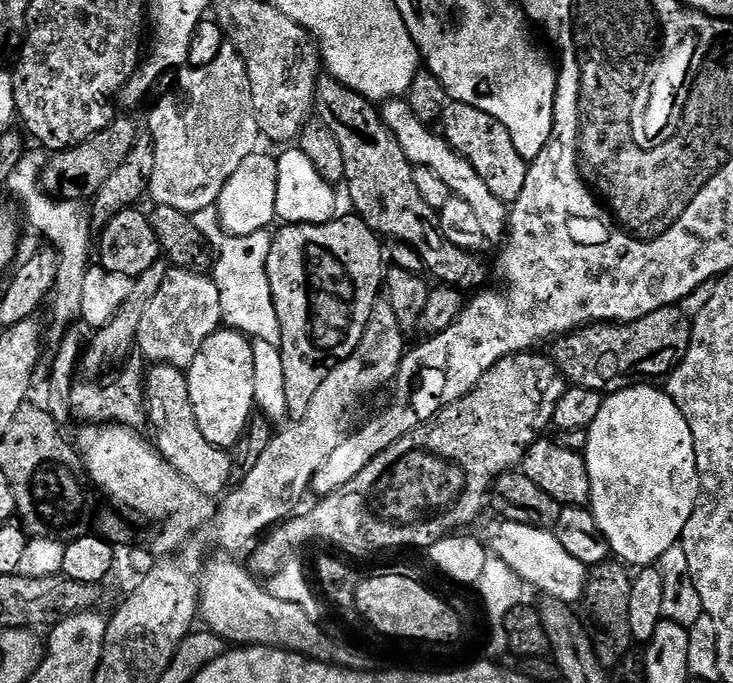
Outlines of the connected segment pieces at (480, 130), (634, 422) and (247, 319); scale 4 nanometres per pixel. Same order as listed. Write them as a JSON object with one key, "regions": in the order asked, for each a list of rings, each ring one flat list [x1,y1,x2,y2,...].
{"regions":[[[455,102,449,103,444,109,443,124,442,135,450,147,456,149,459,156,467,158,482,182,490,186,498,199,509,206,515,204,518,194,522,194,522,186,526,186,529,161,524,160,518,150,514,150,514,138,510,138,510,130,482,110]],[[639,384,605,395,598,418,586,431,588,441,582,455,590,474,590,507,608,539,611,555,628,566,655,565,666,551,681,543,684,527,696,513,701,497,694,438,682,410,678,410,667,391]],[[217,205,204,207,191,215,194,228,213,250,212,277,219,290,220,313,225,325,240,331,252,340,260,340,279,347,281,324,274,308,273,295,266,262,269,261,273,235,260,231,253,237,237,238,228,235,220,222]]]}

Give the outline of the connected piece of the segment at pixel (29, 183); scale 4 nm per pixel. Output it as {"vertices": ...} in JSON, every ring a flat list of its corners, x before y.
{"vertices":[[28,150,25,151,22,158,18,158,18,166,14,166,14,171,10,174,6,188,7,191,12,191,20,199,20,204,24,207,24,212,28,215,33,230,41,232,49,240,45,241,51,245,60,258,58,278,54,289,56,311,52,314,53,341,59,342,67,329,81,319,82,282,86,280,86,274,90,267,88,246,91,236,94,236,94,229,89,209,81,201,57,199,45,192,41,180,50,156,47,151,36,151,40,152]]}

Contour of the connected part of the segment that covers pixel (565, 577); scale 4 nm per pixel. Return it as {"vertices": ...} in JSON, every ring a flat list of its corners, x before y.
{"vertices":[[498,522,488,525,482,535,485,545,497,559,506,562,529,587,534,586,549,599,561,600,573,606,583,601,589,567,579,562,578,558,573,558,553,531,531,523]]}

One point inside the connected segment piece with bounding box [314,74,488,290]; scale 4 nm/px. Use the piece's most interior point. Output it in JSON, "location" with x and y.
{"location":[379,176]}

